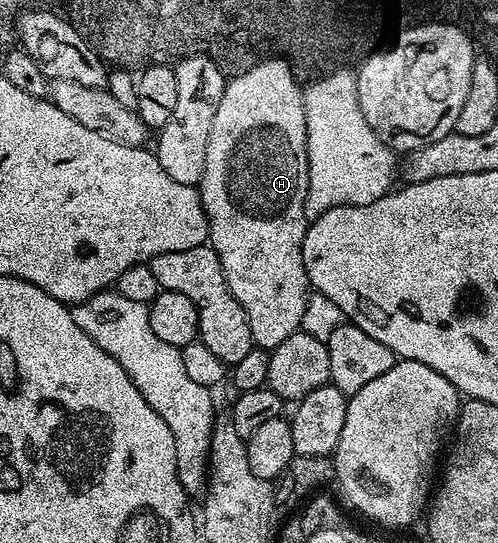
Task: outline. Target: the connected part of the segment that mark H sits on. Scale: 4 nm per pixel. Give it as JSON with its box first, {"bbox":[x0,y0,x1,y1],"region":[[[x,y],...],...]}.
{"bbox":[199,58,311,350],"region":[[[270,58],[268,60],[259,60],[254,68],[249,68],[246,72],[241,72],[239,75],[232,77],[226,83],[223,90],[223,98],[219,98],[219,110],[215,110],[215,122],[211,122],[211,138],[207,138],[207,162],[203,162],[203,174],[201,175],[201,183],[199,191],[201,193],[201,205],[209,219],[209,238],[208,243],[215,250],[215,254],[219,258],[219,262],[223,266],[223,274],[227,286],[231,290],[231,294],[235,294],[235,302],[239,302],[239,306],[243,306],[243,314],[247,314],[247,322],[251,326],[251,338],[254,345],[258,348],[272,350],[275,346],[279,346],[279,342],[284,342],[286,338],[291,338],[291,334],[295,334],[303,322],[303,309],[307,307],[307,298],[310,294],[309,279],[307,278],[307,270],[303,266],[303,238],[305,231],[311,223],[310,217],[305,214],[305,203],[307,202],[307,190],[309,189],[309,163],[307,162],[307,118],[305,117],[305,98],[303,95],[302,85],[297,85],[295,81],[295,73],[289,67],[289,63],[280,58]]]}

